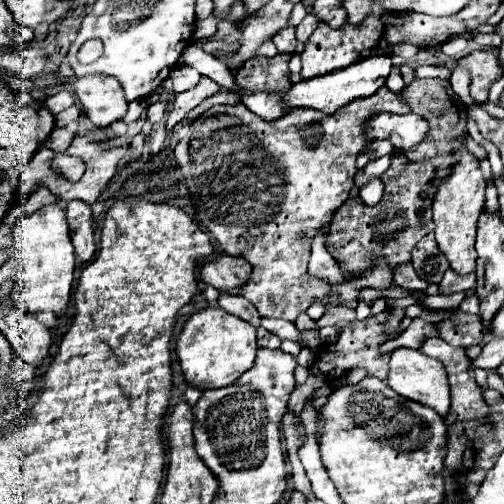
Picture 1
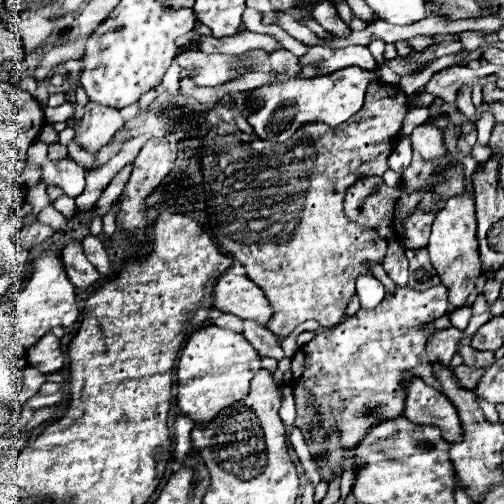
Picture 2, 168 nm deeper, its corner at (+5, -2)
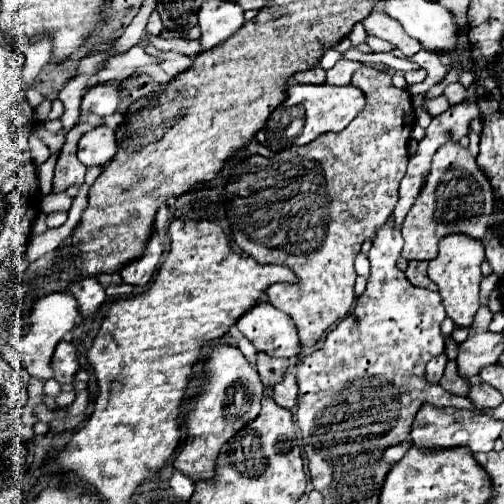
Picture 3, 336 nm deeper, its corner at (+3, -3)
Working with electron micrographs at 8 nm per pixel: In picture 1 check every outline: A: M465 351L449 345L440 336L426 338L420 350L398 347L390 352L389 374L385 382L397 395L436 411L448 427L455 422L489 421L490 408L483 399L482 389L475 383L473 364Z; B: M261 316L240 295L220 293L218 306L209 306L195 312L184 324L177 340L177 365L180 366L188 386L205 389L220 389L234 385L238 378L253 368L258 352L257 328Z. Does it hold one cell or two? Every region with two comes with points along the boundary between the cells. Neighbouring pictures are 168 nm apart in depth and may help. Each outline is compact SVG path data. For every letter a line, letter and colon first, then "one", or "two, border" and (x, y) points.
A: two, border (419, 350), (428, 356), (436, 358), (446, 373), (450, 400), (448, 413), (443, 417)
B: two, border (218, 306), (230, 314), (235, 314), (246, 320), (256, 328)

